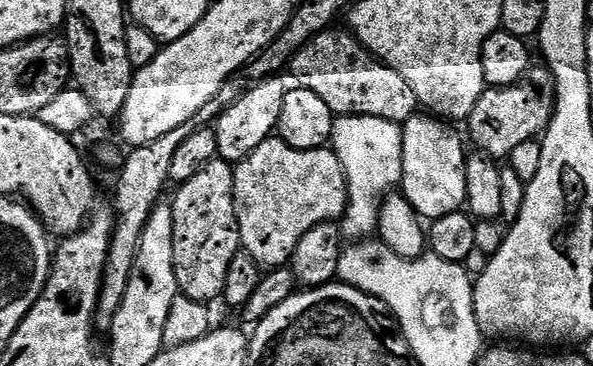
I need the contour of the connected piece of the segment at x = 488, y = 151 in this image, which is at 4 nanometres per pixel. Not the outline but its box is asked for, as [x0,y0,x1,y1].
[467,65,555,160]

